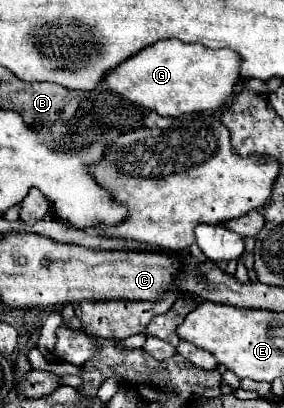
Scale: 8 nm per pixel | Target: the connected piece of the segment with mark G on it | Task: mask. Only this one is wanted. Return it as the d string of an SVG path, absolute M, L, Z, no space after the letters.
M163 39L131 55L119 63L117 69L105 73L101 85L163 117L181 117L187 113L219 109L239 79L237 55L231 49L213 51L201 43Z

